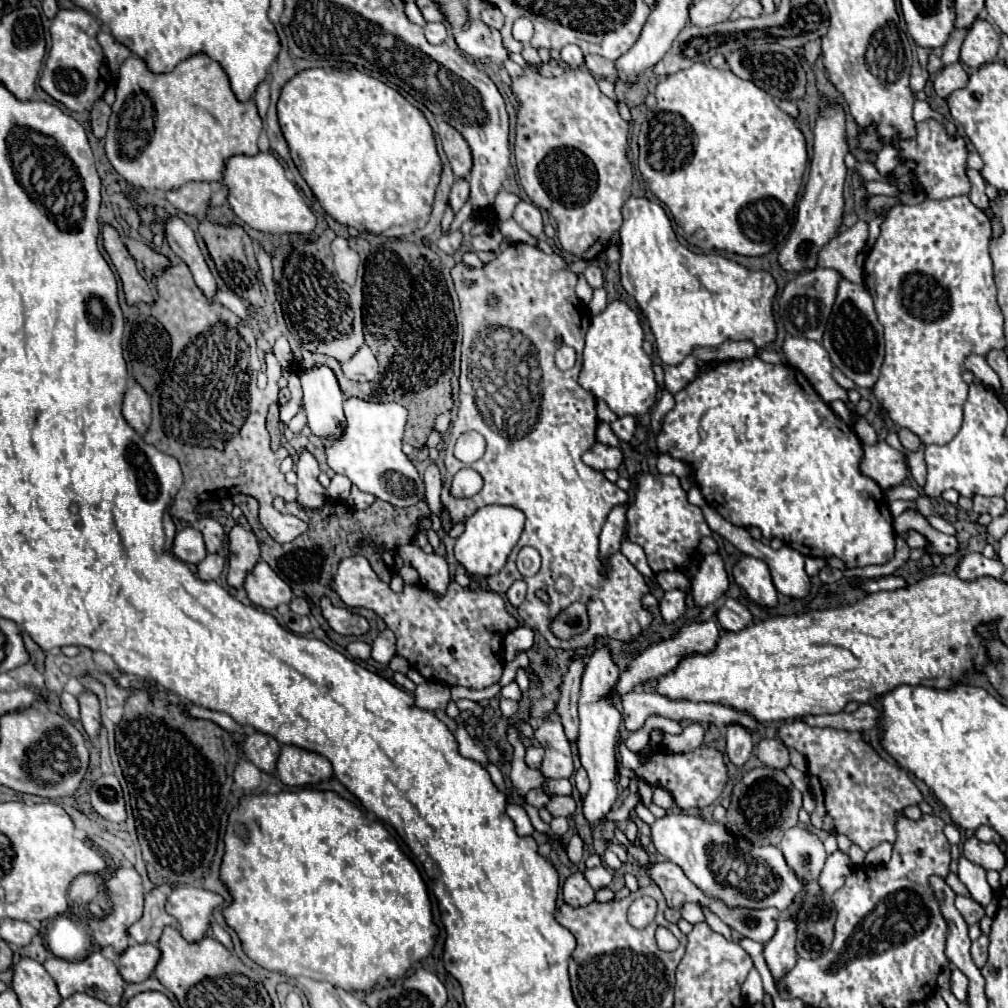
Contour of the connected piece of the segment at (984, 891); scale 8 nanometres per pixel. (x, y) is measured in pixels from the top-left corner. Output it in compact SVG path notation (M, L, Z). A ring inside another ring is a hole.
M961 855L961 857L959 857L959 873L957 873L957 875L959 875L961 883L969 889L971 899L975 899L975 901L977 901L979 905L983 905L983 907L991 901L993 891L991 891L987 879L985 879L985 869L983 869L983 867L967 861L967 859Z

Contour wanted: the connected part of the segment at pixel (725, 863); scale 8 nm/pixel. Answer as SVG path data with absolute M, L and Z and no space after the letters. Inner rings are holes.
M669 813L663 819L655 819L651 825L651 841L655 849L679 865L701 891L729 905L743 905L749 909L777 907L783 911L799 894L822 893L817 882L803 885L795 879L779 847L753 847L747 839L729 835L721 823L707 823L687 813Z

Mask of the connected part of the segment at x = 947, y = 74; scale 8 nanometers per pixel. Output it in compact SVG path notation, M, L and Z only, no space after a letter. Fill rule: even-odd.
M953 63L953 65L947 65L943 67L937 75L935 75L935 93L943 99L947 99L947 95L955 89L961 89L967 85L967 71L961 67L961 63Z

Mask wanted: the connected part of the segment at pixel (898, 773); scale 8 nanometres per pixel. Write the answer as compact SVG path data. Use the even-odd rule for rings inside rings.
M793 719L785 721L777 735L807 759L809 791L815 799L811 825L827 833L847 835L863 851L871 851L883 841L895 843L895 821L905 815L907 807L923 801L907 771L885 761L857 731L811 727L801 719Z

